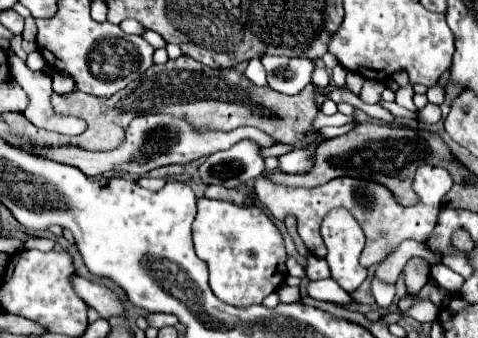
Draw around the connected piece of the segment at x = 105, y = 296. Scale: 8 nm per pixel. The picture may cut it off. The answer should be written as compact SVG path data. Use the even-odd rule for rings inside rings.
M73 276L73 290L77 290L77 294L89 304L93 306L101 318L111 318L115 314L123 316L123 304L121 300L111 292L107 290L105 286L97 284L97 282L91 282L87 278L81 278L81 276Z

